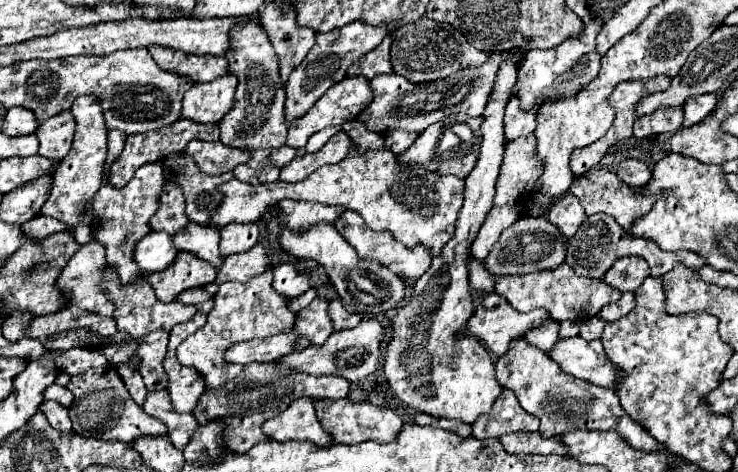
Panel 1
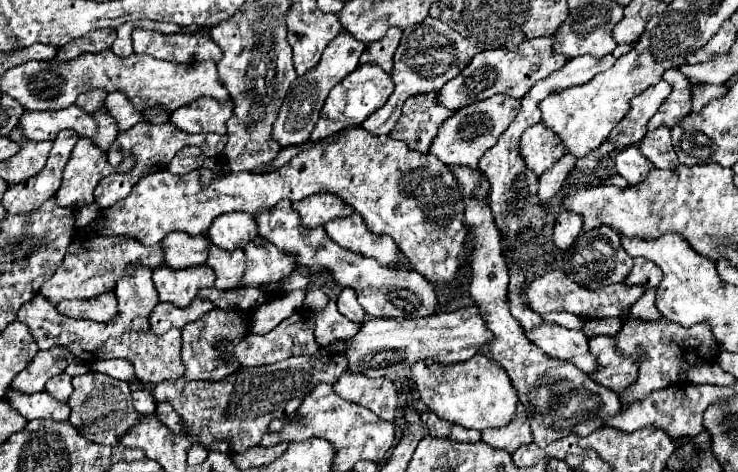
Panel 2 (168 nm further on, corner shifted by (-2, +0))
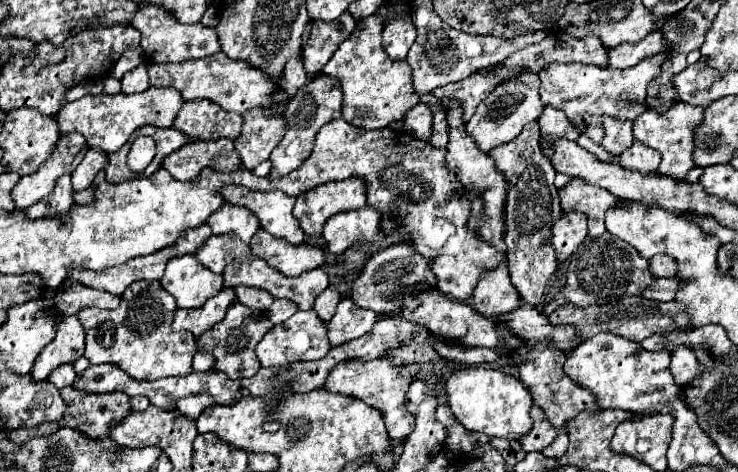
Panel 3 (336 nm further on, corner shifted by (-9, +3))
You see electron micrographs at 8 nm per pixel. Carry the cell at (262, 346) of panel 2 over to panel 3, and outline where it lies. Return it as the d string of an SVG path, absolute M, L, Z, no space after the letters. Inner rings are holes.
M314 309L310 311L296 311L288 321L272 327L264 339L256 345L256 357L262 367L276 367L286 365L292 361L306 361L306 359L320 359L330 351L330 343L326 339L326 325L316 315Z

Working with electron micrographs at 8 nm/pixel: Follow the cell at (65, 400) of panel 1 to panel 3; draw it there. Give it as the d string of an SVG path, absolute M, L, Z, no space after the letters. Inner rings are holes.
M60 365L60 367L56 367L50 373L50 377L48 377L48 381L52 381L58 389L62 389L66 385L72 385L74 379L76 379L76 371L74 371L72 365Z

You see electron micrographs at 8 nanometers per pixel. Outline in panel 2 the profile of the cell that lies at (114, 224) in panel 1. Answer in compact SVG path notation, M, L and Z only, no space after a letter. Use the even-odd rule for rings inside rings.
M129 266L125 270L125 276L119 278L119 282L115 286L115 294L117 294L117 314L115 314L115 318L111 318L111 322L67 318L67 316L59 314L57 308L51 302L41 298L41 294L37 294L33 300L29 300L21 306L21 310L17 312L17 320L25 322L29 326L29 330L31 330L31 334L33 334L33 338L35 338L35 342L41 350L47 350L51 346L61 344L61 346L69 348L75 354L77 360L87 362L87 364L97 362L97 360L105 360L105 358L123 358L123 360L129 360L133 364L135 376L141 382L147 382L147 384L159 384L159 382L165 382L165 380L181 378L185 374L185 366L183 366L183 360L181 360L181 338L157 338L155 334L151 334L147 330L147 318L159 302L159 294L157 294L157 290L153 286L153 280L151 280L151 270L145 268L145 266Z

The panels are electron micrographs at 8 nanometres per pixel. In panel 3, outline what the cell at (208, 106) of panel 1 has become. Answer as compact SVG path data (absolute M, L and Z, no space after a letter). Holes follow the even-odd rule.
M196 99L184 103L172 125L188 137L200 141L220 137L236 139L242 129L242 117L238 113L226 113L218 103L208 99Z

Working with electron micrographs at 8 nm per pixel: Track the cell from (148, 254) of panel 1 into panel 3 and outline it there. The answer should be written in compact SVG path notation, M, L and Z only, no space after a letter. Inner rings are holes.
M210 235L192 255L206 269L214 273L222 273L232 259L240 259L242 255L248 253L250 247L240 239L234 239L232 235Z

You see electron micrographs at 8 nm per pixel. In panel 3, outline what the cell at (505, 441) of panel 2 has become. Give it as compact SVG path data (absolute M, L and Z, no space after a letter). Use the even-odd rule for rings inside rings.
M534 405L530 415L534 421L534 427L526 435L522 435L522 439L518 439L518 441L520 441L524 451L542 451L556 437L556 431L540 407Z

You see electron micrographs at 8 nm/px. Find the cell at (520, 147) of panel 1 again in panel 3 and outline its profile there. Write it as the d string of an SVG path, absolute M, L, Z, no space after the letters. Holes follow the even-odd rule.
M546 107L538 119L540 123L540 151L544 157L552 159L554 155L554 143L558 139L568 139L568 141L578 141L580 133L578 129L562 115L562 111L554 107Z

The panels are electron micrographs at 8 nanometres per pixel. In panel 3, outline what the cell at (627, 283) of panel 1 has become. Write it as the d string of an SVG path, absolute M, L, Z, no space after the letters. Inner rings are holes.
M654 255L650 259L650 273L654 277L674 277L676 275L674 261L668 255Z

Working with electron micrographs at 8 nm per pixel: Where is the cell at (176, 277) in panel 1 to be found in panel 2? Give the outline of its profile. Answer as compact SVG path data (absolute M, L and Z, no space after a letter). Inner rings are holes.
M159 266L153 272L153 282L161 302L171 302L177 308L185 308L193 302L201 288L213 288L215 272L209 266L195 266L183 270Z

